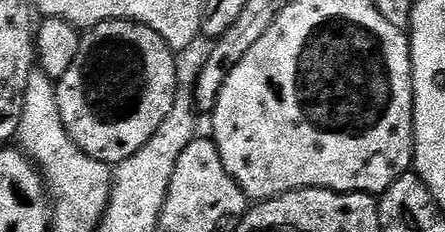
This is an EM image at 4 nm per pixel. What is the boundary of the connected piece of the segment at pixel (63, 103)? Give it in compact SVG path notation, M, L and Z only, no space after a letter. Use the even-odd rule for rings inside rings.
M111 19L91 28L80 40L74 65L56 84L62 125L78 149L109 165L134 157L174 109L176 59L154 29L131 19Z

